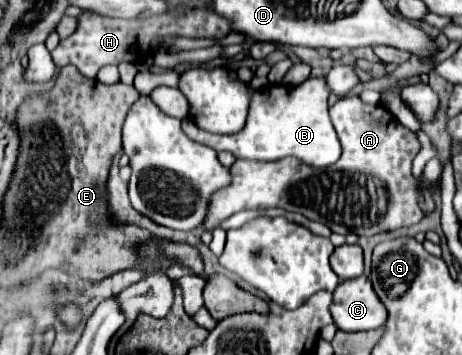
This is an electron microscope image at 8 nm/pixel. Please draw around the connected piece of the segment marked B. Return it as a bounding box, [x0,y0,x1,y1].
[183,77,341,167]

